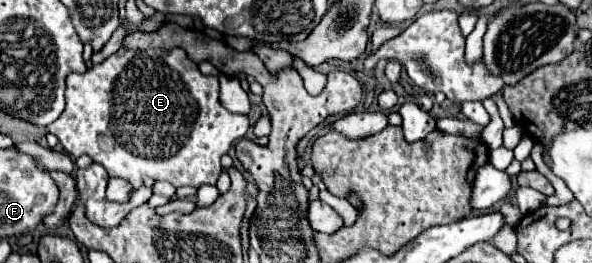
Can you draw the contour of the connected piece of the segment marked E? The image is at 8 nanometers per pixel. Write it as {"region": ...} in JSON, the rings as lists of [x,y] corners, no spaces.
{"region":[[[120,49],[118,53],[110,55],[108,59],[104,59],[102,63],[98,65],[92,65],[86,73],[70,73],[66,77],[66,109],[62,113],[62,117],[54,123],[50,123],[48,131],[52,135],[56,135],[62,143],[62,147],[72,155],[72,157],[80,157],[80,155],[90,155],[94,163],[100,163],[106,167],[108,175],[110,177],[122,177],[126,181],[130,181],[134,185],[134,189],[140,187],[142,179],[144,177],[152,177],[154,181],[170,181],[174,187],[182,187],[182,185],[192,185],[192,187],[200,187],[204,183],[208,185],[216,185],[220,173],[222,173],[222,165],[220,165],[220,159],[222,155],[228,153],[228,149],[232,147],[232,143],[236,139],[240,139],[242,135],[246,135],[250,123],[248,123],[248,117],[242,117],[242,115],[234,115],[230,111],[226,111],[222,105],[220,105],[220,85],[218,85],[218,77],[214,75],[202,75],[198,71],[198,65],[194,61],[188,59],[188,55],[182,51],[182,49],[170,49],[170,51],[162,51],[162,49],[146,49],[146,51],[140,51],[140,49]]]}

